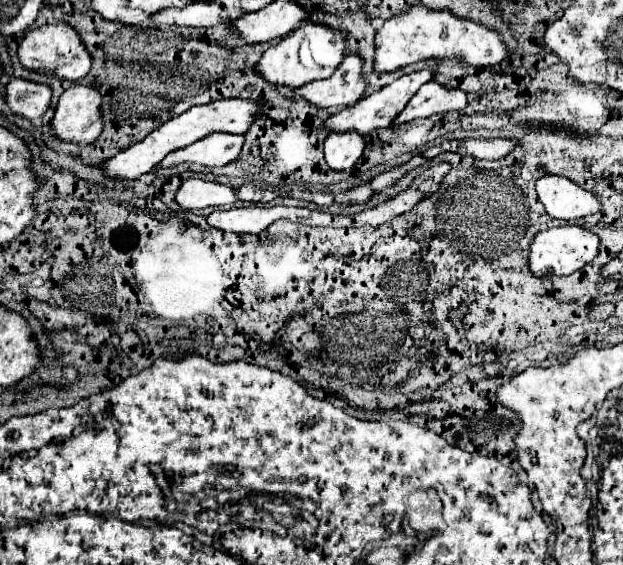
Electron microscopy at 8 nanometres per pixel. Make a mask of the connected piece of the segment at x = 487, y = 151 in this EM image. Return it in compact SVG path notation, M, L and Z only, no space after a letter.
M498 138L495 139L467 139L463 145L461 145L461 151L465 149L467 155L471 155L473 159L503 159L505 155L508 155L515 147L517 142L515 140Z

